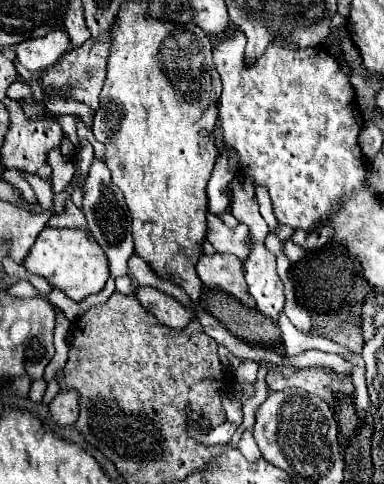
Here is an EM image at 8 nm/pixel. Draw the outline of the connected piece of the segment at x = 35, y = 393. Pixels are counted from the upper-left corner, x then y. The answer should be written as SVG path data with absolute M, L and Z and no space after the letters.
M40 378L40 380L34 380L34 382L32 382L32 388L30 388L30 394L28 394L30 402L38 404L38 402L42 400L42 396L44 396L44 390L46 390L46 382L44 382L42 378Z

